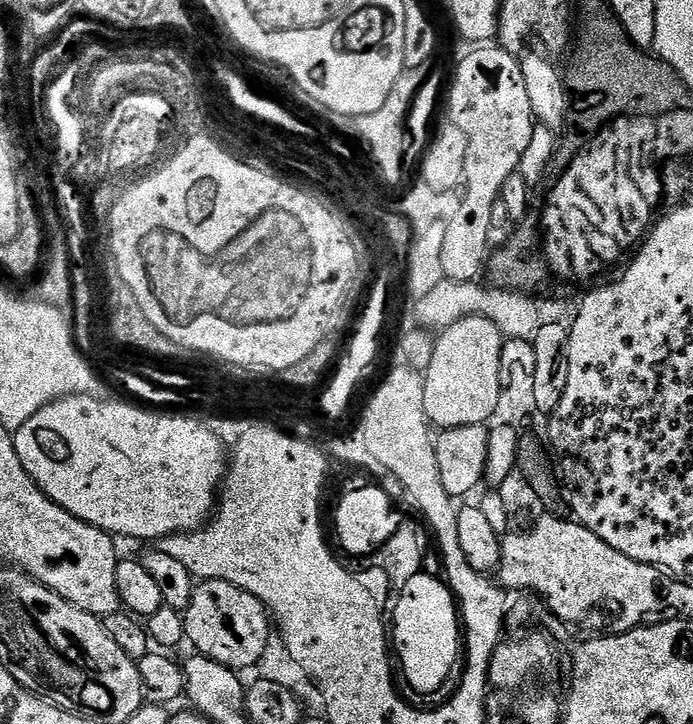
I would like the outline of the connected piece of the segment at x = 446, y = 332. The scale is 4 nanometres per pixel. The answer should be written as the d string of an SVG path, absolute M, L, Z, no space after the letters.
M473 314L443 329L424 377L424 412L437 429L487 425L500 404L499 359L505 337L486 316Z

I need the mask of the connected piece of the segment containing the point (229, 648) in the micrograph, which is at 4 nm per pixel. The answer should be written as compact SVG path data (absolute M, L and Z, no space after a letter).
M201 580L199 583L193 587L192 597L190 598L190 606L184 613L182 613L184 618L184 635L186 637L187 643L190 645L193 644L195 651L201 656L210 658L214 662L222 662L222 666L227 668L234 668L237 670L245 670L244 668L252 668L260 659L264 656L264 651L268 648L268 620L270 624L270 613L267 608L264 607L264 604L258 597L254 594L250 594L246 590L242 590L238 586L234 586L230 582L225 580Z

